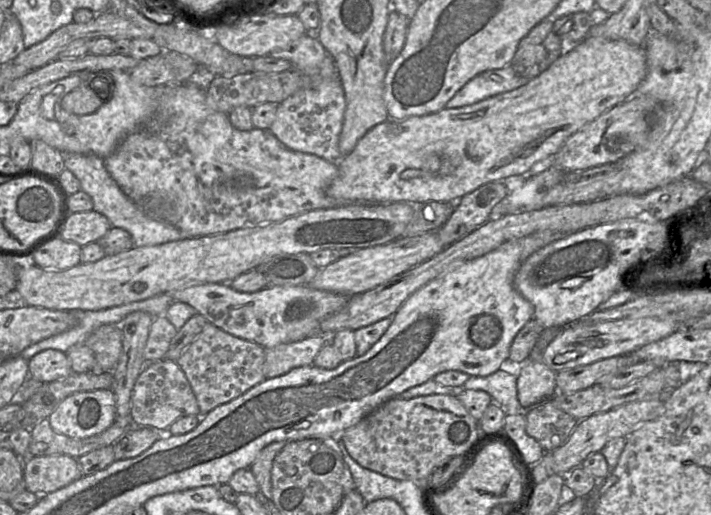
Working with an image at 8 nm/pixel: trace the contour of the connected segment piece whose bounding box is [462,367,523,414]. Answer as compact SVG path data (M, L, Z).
M518 367L516 375L499 369L488 376L470 376L463 384L462 389L486 392L492 401L505 411L505 414L522 413L522 407L517 399L517 374Z

